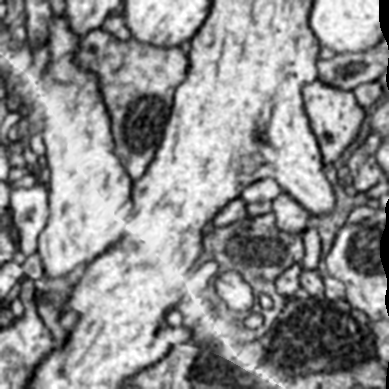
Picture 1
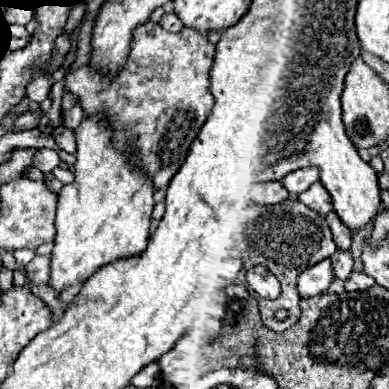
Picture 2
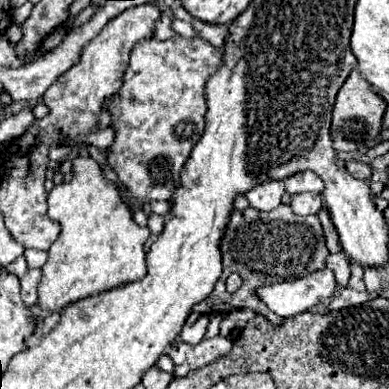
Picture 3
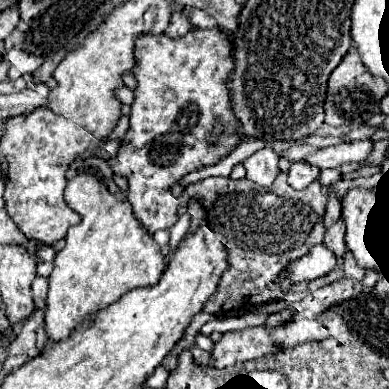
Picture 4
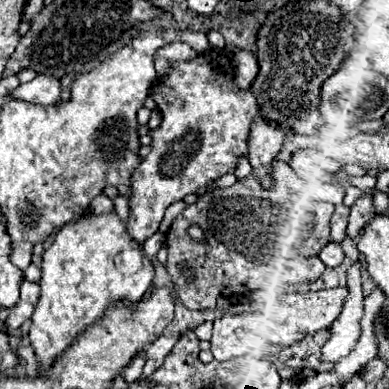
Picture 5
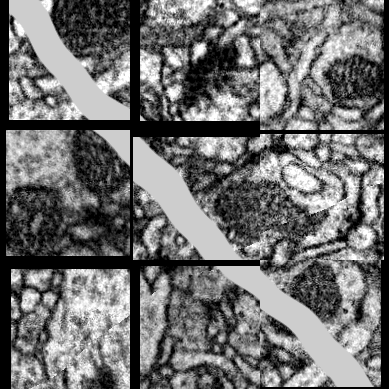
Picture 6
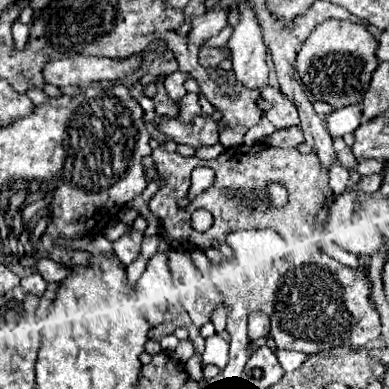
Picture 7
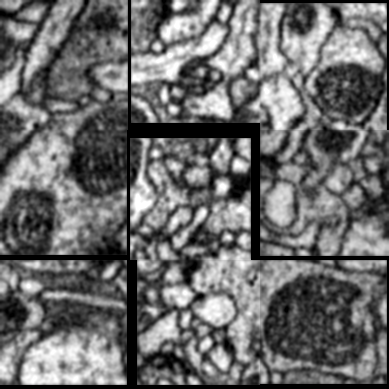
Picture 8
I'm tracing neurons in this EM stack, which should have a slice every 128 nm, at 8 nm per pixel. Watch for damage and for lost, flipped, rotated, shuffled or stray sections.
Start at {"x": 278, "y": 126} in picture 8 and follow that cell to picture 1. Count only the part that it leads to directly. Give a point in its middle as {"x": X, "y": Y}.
{"x": 292, "y": 217}

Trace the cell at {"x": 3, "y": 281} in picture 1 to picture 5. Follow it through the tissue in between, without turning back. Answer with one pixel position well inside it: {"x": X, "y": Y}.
{"x": 45, "y": 165}

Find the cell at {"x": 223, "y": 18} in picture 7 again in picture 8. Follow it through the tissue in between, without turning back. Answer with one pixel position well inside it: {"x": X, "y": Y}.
{"x": 136, "y": 69}

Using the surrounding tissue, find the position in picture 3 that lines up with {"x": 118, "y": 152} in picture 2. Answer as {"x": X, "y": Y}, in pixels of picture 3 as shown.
{"x": 112, "y": 159}

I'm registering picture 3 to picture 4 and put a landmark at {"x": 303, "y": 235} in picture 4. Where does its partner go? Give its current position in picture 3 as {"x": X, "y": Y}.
{"x": 305, "y": 253}

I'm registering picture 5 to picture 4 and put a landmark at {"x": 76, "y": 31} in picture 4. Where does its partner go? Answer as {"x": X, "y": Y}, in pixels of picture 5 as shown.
{"x": 83, "y": 44}

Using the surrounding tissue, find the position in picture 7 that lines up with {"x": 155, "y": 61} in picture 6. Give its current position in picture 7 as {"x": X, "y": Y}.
{"x": 126, "y": 68}

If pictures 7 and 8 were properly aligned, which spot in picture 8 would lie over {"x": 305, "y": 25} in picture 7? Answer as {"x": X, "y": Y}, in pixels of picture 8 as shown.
{"x": 319, "y": 43}

